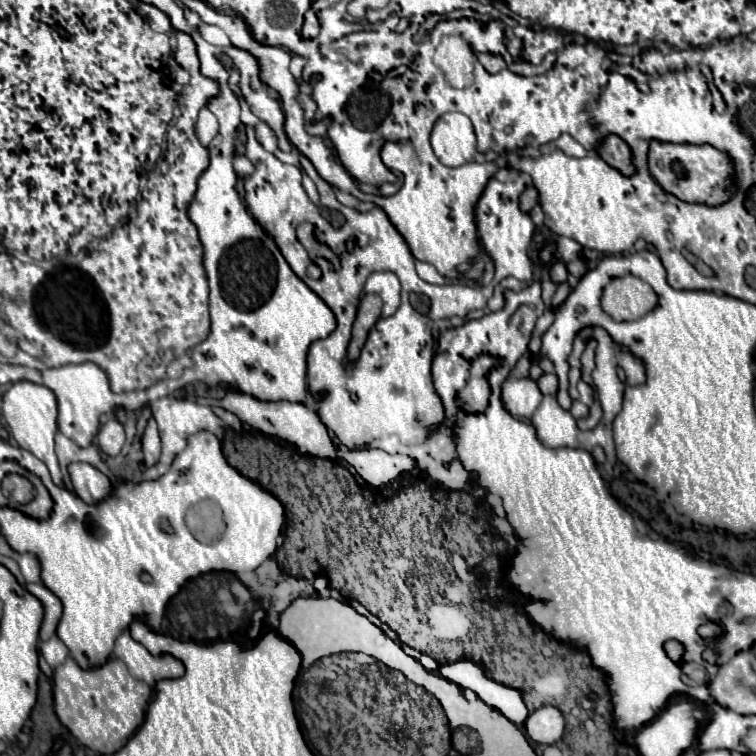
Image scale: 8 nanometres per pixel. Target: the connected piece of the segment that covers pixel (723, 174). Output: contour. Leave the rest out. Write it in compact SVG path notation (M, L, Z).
M650 140L648 150L648 168L652 178L670 194L684 202L698 202L708 206L718 206L726 202L734 190L734 180L730 176L732 162L730 158L716 150L714 146L702 144L672 144L672 142L660 142Z

